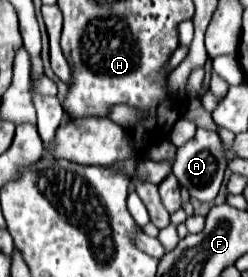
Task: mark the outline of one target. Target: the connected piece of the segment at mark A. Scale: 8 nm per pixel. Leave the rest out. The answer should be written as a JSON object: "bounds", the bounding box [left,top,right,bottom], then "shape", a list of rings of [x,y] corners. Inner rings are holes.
{"bounds":[172,128,228,202],"shape":[[[198,128],[196,136],[188,144],[178,148],[172,172],[180,180],[180,184],[188,188],[192,198],[198,198],[200,202],[208,202],[208,200],[216,198],[216,194],[220,190],[220,184],[224,180],[226,168],[228,168],[228,160],[226,160],[226,150],[222,146],[220,136],[212,130]]]}

